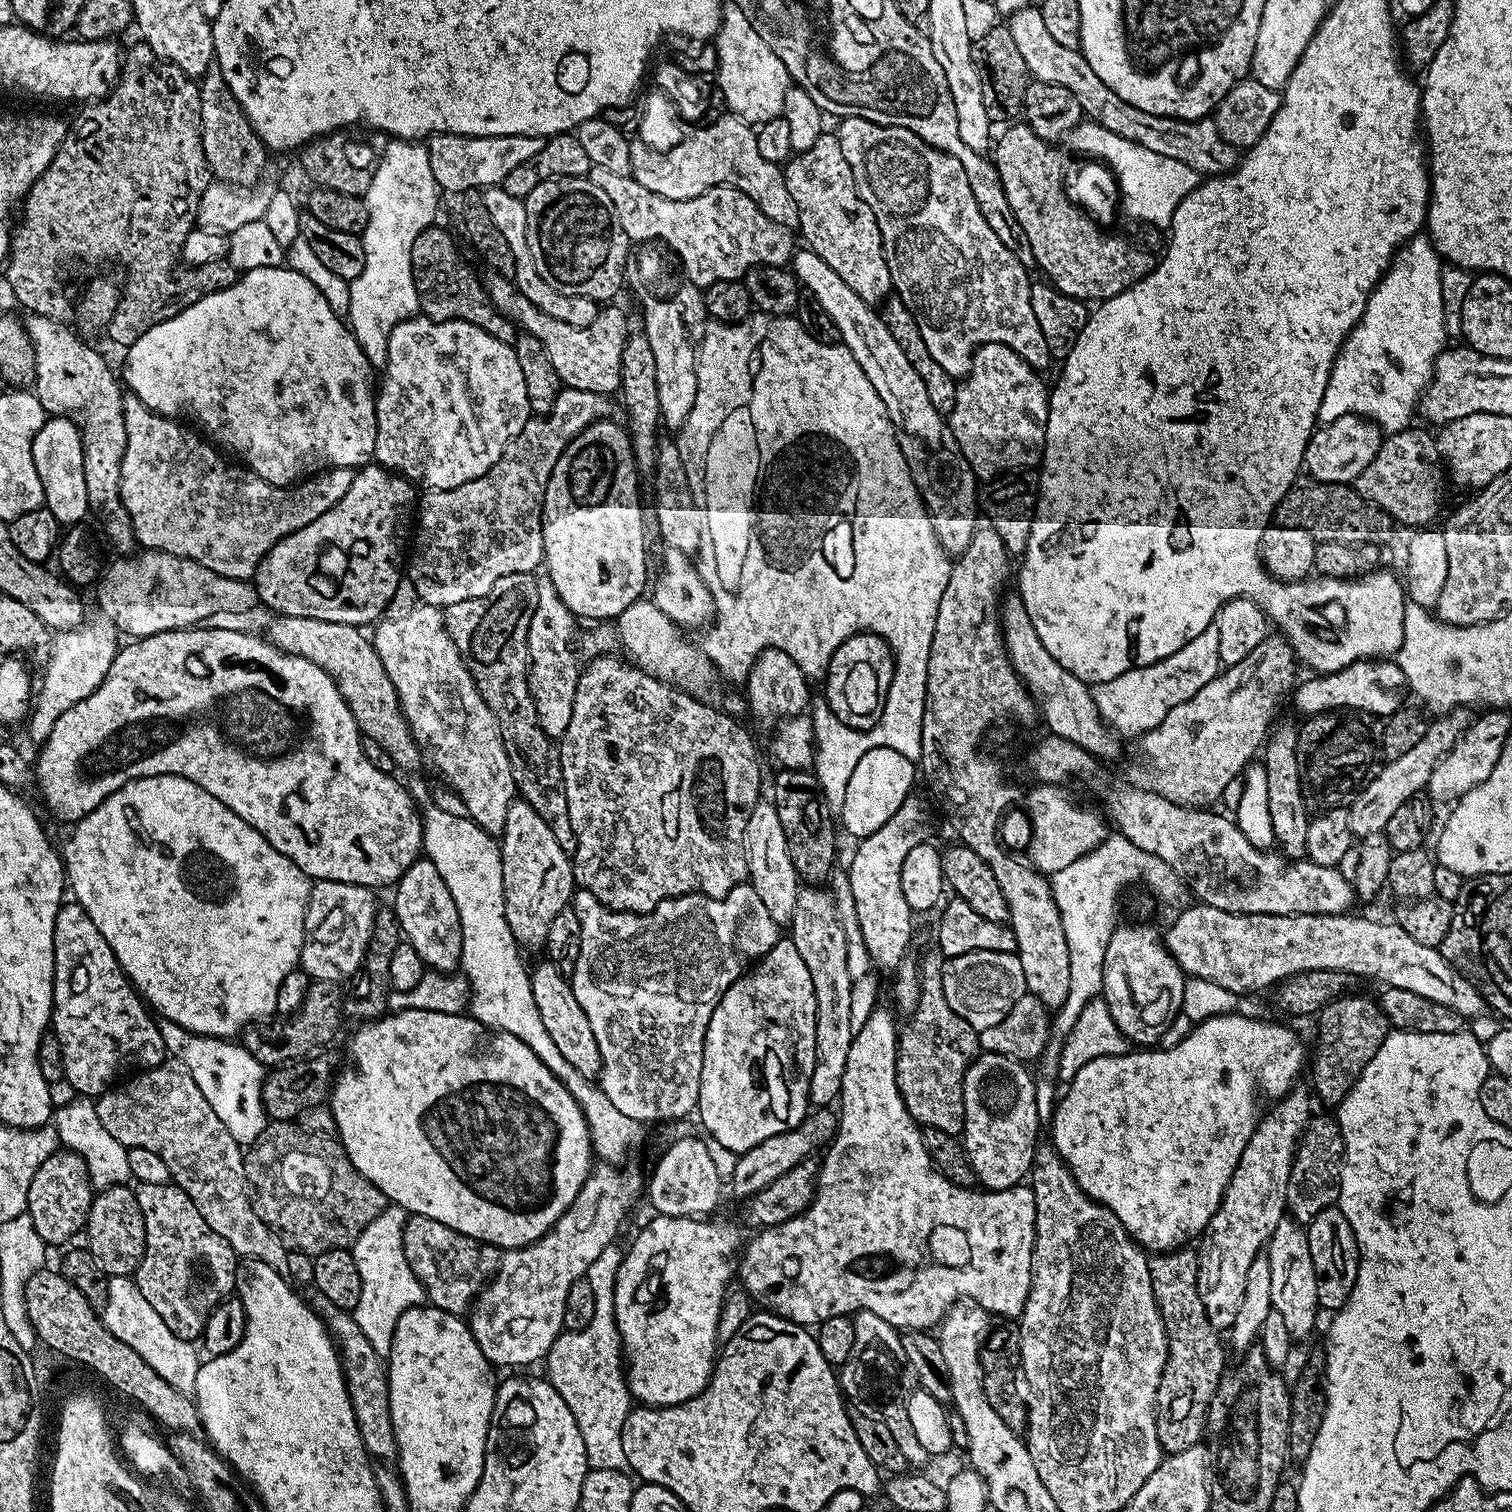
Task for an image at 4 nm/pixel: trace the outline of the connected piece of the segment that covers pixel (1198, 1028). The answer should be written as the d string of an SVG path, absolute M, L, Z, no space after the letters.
M1225 1014L1212 1016L1208 1020L1201 1020L1193 1027L1192 1032L1182 1042L1173 1048L1161 1047L1159 1050L1129 1050L1123 1056L1103 1056L1094 1058L1094 1062L1086 1062L1074 1078L1067 1081L1068 1093L1059 1097L1052 1113L1050 1128L1052 1137L1050 1143L1059 1156L1068 1163L1072 1176L1078 1182L1078 1186L1092 1200L1099 1200L1116 1215L1118 1222L1131 1234L1133 1240L1141 1248L1152 1254L1163 1254L1173 1250L1179 1250L1189 1242L1195 1241L1208 1227L1210 1218L1218 1210L1218 1206L1224 1197L1226 1186L1242 1158L1242 1150L1250 1142L1252 1132L1258 1123L1258 1111L1256 1112L1256 1088L1264 1096L1279 1098L1285 1096L1297 1083L1300 1067L1305 1067L1304 1044L1296 1037L1292 1028L1284 1024L1271 1024L1268 1020L1255 1020L1252 1016L1236 1016L1237 1014Z

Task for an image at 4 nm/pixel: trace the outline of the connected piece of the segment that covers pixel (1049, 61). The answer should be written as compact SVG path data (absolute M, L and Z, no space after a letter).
M1027 6L1018 10L1007 17L1006 26L1022 53L1029 73L1035 79L1066 86L1066 90L1078 98L1081 113L1091 123L1101 124L1106 130L1118 134L1118 138L1146 146L1146 150L1154 150L1154 154L1178 158L1178 162L1186 162L1190 170L1200 173L1204 178L1219 176L1236 167L1238 149L1220 137L1215 119L1179 120L1173 116L1146 114L1146 110L1138 110L1138 106L1122 102L1122 98L1118 98L1118 94L1114 94L1114 90L1110 90L1110 86L1106 86L1106 82L1102 82L1102 78L1090 70L1090 62L1086 62L1083 52L1060 45L1050 35L1050 30L1046 30L1046 22L1042 22L1039 7Z

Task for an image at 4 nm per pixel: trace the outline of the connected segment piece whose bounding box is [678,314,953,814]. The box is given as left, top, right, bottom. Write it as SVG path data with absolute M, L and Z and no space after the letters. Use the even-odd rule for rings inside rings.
M753 314L748 319L742 321L741 324L717 324L715 322L709 323L709 328L704 332L704 341L699 341L698 344L698 359L696 362L696 373L698 374L698 394L694 398L694 406L690 410L690 414L686 418L684 427L679 429L678 443L680 445L680 453L682 454L682 462L686 466L686 474L688 481L692 487L692 491L700 494L702 493L702 515L704 517L704 526L706 529L706 540L710 545L712 543L712 564L716 567L716 577L710 574L704 576L706 586L710 590L710 594L714 598L714 606L716 607L716 614L714 623L703 633L704 642L702 642L702 649L712 661L712 665L717 673L722 674L725 672L732 680L743 681L747 677L749 670L752 668L757 656L764 651L765 648L781 648L786 654L790 654L790 658L794 658L794 662L798 662L798 666L804 671L804 675L809 678L815 678L816 675L827 673L828 663L832 657L832 649L839 646L843 640L856 635L858 632L866 631L873 632L875 636L881 638L888 643L889 648L892 649L894 657L894 671L892 673L892 685L890 690L887 691L887 700L884 703L882 714L879 716L878 722L875 726L865 735L866 740L862 741L863 733L856 728L848 727L844 722L837 718L830 710L827 699L818 696L811 701L810 704L810 719L813 726L813 773L816 775L817 782L820 790L825 797L828 808L833 814L839 814L843 810L844 796L846 795L846 786L848 780L858 764L858 760L862 756L876 747L889 747L891 750L896 750L899 754L905 755L906 758L913 762L919 761L922 754L922 714L924 713L924 695L926 694L926 678L928 677L928 651L930 650L930 642L932 641L932 627L936 621L936 611L938 610L938 602L942 598L942 590L946 590L946 582L950 578L950 570L953 566L953 561L950 559L943 546L938 542L938 538L934 534L934 526L932 525L932 518L924 508L924 503L920 497L920 491L916 488L916 483L912 480L912 475L908 469L906 458L900 449L900 443L896 437L896 429L892 426L892 420L886 414L886 406L882 406L882 398L878 398L878 390L874 390L874 386L870 386L870 378L866 378L866 374L862 374L862 366L858 366L858 362L854 358L854 354L850 354L850 350L845 348L843 344L824 344L820 340L814 339L808 331L800 323L795 315L790 316L766 316L763 314ZM917 604L920 609L917 612L912 612L912 607Z

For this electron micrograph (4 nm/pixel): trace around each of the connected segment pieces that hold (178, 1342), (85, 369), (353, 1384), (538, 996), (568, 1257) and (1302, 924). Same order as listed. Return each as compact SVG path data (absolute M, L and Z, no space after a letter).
M111 1276L108 1279L106 1310L102 1314L104 1327L110 1330L119 1341L125 1342L131 1349L136 1349L142 1358L146 1358L158 1374L166 1378L166 1382L174 1386L184 1395L193 1395L196 1391L197 1372L201 1359L191 1341L178 1339L166 1322L159 1317L142 1292L133 1277Z
M29 315L24 325L34 346L34 391L38 402L42 402L48 416L75 418L80 425L80 434L84 437L84 473L89 513L100 519L109 542L120 551L117 553L131 553L138 541L132 529L132 519L120 497L122 454L126 454L125 393L121 381L117 373L116 376L112 373L103 354L91 348L86 341L79 340L84 338L77 335L65 321Z
M313 1291L311 1295L312 1309L320 1316L329 1336L332 1337L336 1351L340 1354L344 1381L348 1387L350 1402L354 1406L354 1418L358 1422L358 1434L362 1434L364 1448L369 1457L381 1465L395 1465L398 1461L398 1442L394 1434L394 1422L390 1418L390 1390L385 1357L380 1356L374 1346L370 1346L370 1338L362 1334L362 1326L358 1326L353 1313L334 1306L334 1302L326 1298L326 1294Z
M541 960L536 969L531 969L530 975L534 1006L538 1006L538 1014L542 1014L542 1026L546 1026L546 1034L554 1038L554 1046L558 1046L562 1058L566 1058L578 1074L595 1081L600 1075L600 1051L598 1038L594 1038L594 1030L590 1030L590 1018L586 1018L586 1010L582 1010L582 1006L578 1006L578 998L574 998L571 979L551 960Z
M597 1163L582 1186L578 1198L574 1198L574 1202L562 1214L562 1218L558 1218L556 1225L545 1236L538 1238L533 1244L505 1251L501 1255L496 1275L489 1279L470 1309L472 1336L489 1364L497 1369L520 1370L523 1369L520 1368L523 1364L532 1364L535 1360L543 1361L547 1357L553 1342L559 1338L564 1328L566 1294L570 1291L570 1286L587 1273L594 1258L598 1258L598 1254L602 1254L606 1246L614 1243L628 1207L639 1192L641 1195L642 1176L640 1180L638 1173L623 1170L623 1167L609 1163Z
M1196 902L1183 909L1183 911L1175 917L1177 920L1169 926L1168 933L1166 931L1163 933L1162 939L1164 945L1168 947L1169 954L1176 959L1178 966L1183 970L1185 977L1209 980L1218 986L1222 986L1222 990L1230 990L1234 994L1241 994L1240 992L1256 992L1259 988L1269 987L1269 989L1271 989L1277 982L1287 979L1288 976L1292 976L1296 972L1334 970L1348 971L1361 978L1367 978L1367 976L1369 976L1370 979L1377 980L1380 986L1397 988L1398 990L1410 990L1413 994L1422 994L1422 998L1430 998L1430 1002L1439 1002L1441 1006L1450 1006L1450 1010L1454 1010L1459 1016L1465 1018L1471 1018L1471 1016L1478 1015L1480 1011L1485 1011L1486 1005L1484 1003L1484 997L1481 996L1477 988L1465 978L1458 968L1454 967L1450 962L1446 962L1446 958L1440 952L1439 948L1422 946L1422 942L1414 942L1414 938L1410 938L1410 934L1406 934L1406 930L1402 930L1402 926L1398 923L1389 922L1389 924L1387 924L1384 920L1367 920L1364 916L1352 915L1353 914L1315 916L1314 914L1298 914L1297 916L1275 916L1274 914L1246 914L1245 912L1218 910L1209 904Z

